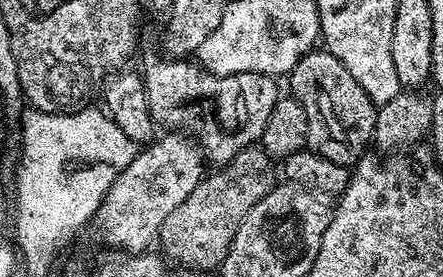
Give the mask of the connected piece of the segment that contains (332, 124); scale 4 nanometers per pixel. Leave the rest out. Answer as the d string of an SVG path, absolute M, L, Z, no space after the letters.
M301 98L307 116L306 147L317 155L342 166L357 162L376 135L376 103L369 98Z

